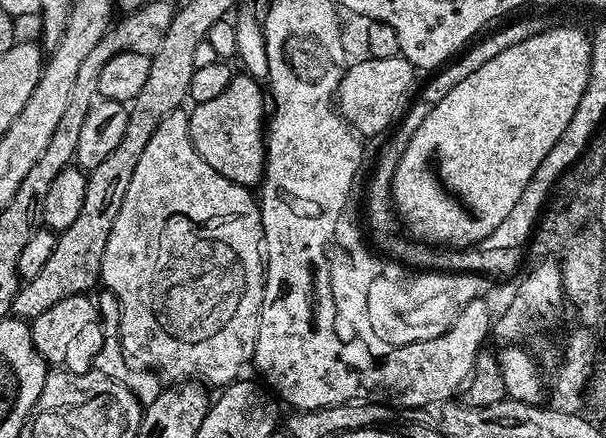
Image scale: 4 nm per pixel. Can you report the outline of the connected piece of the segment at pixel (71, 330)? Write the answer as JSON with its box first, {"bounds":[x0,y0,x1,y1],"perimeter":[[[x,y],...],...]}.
{"bounds":[31,296,104,373],"perimeter":[[[92,296],[59,299],[55,307],[47,307],[43,315],[33,318],[31,328],[35,347],[50,366],[66,373],[88,373],[94,368],[93,361],[100,353],[104,331],[96,300]]]}

